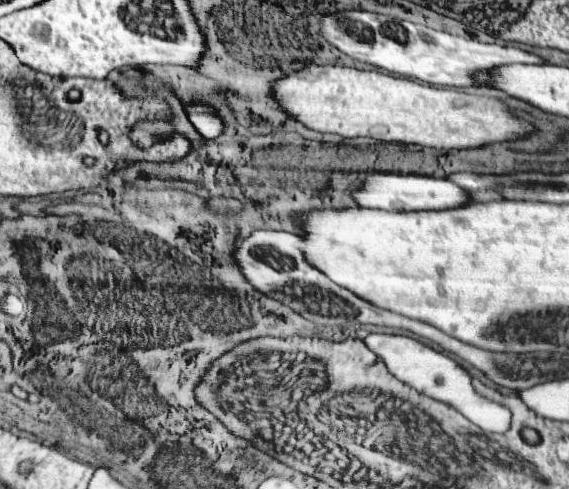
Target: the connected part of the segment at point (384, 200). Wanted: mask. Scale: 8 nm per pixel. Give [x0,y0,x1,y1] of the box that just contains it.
[353,172,471,212]

